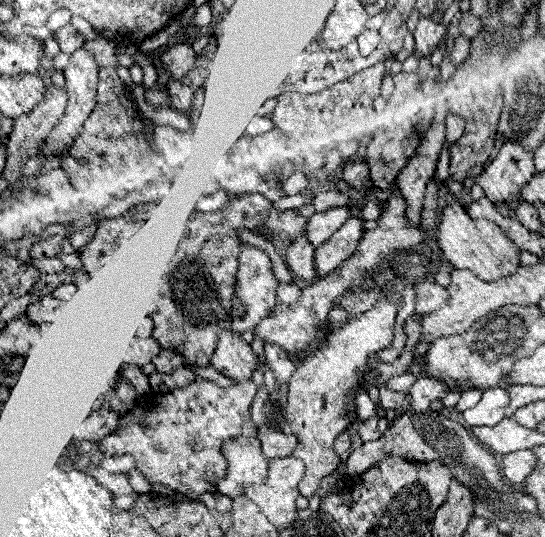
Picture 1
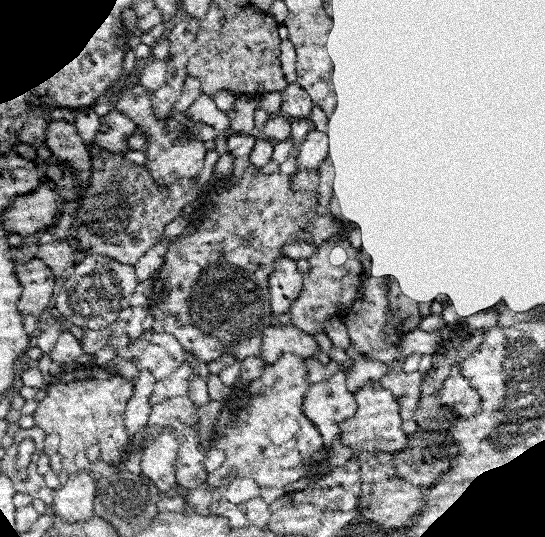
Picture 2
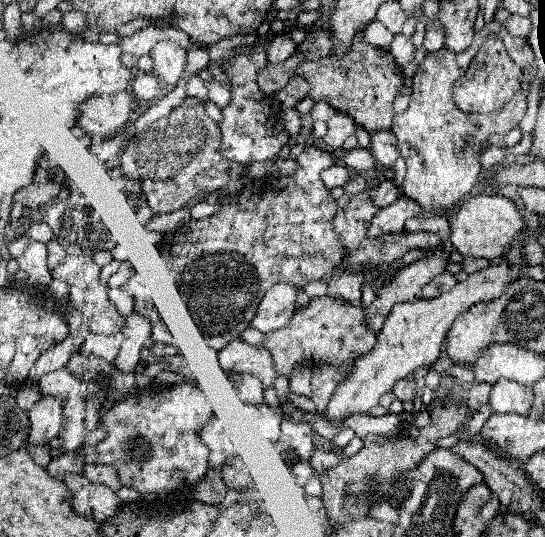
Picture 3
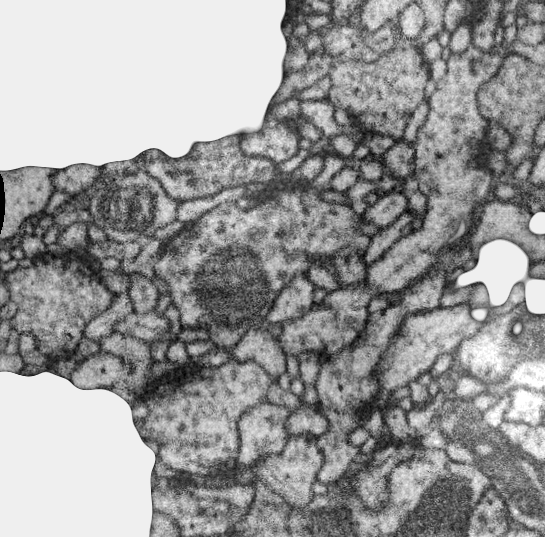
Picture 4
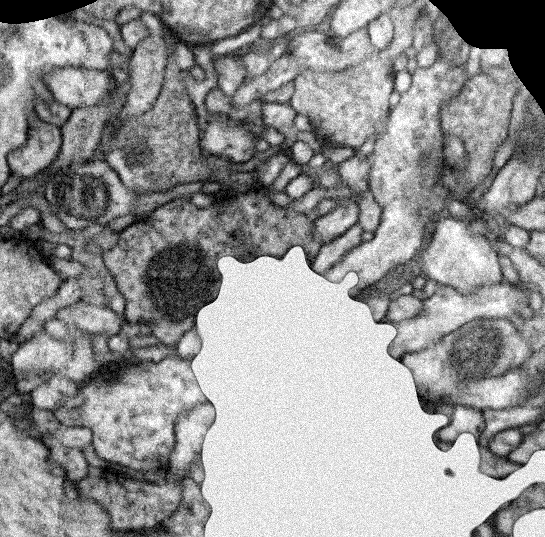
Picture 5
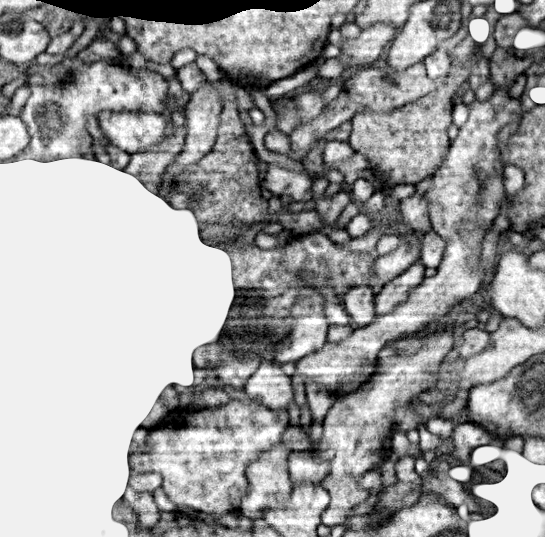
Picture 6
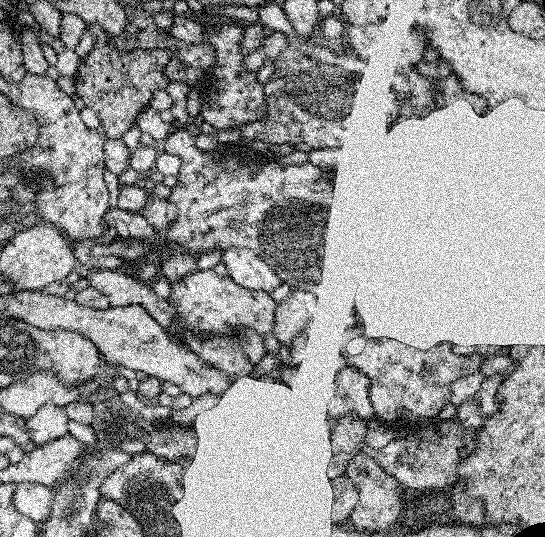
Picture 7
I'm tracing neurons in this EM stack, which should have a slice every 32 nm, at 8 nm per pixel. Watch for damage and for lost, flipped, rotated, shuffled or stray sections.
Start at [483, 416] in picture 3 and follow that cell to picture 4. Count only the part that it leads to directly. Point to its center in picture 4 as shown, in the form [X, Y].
[493, 417]

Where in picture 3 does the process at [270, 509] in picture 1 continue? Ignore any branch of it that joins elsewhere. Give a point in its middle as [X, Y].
[290, 455]

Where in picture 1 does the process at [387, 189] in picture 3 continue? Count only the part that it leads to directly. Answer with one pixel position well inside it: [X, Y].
[322, 225]

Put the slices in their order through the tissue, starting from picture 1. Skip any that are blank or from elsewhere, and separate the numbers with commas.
1, 6, 5, 4, 2, 7, 3

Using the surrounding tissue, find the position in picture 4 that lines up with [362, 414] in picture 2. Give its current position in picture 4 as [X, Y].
[286, 453]

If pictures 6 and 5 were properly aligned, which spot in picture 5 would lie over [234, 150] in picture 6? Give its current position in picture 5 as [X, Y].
[175, 108]

